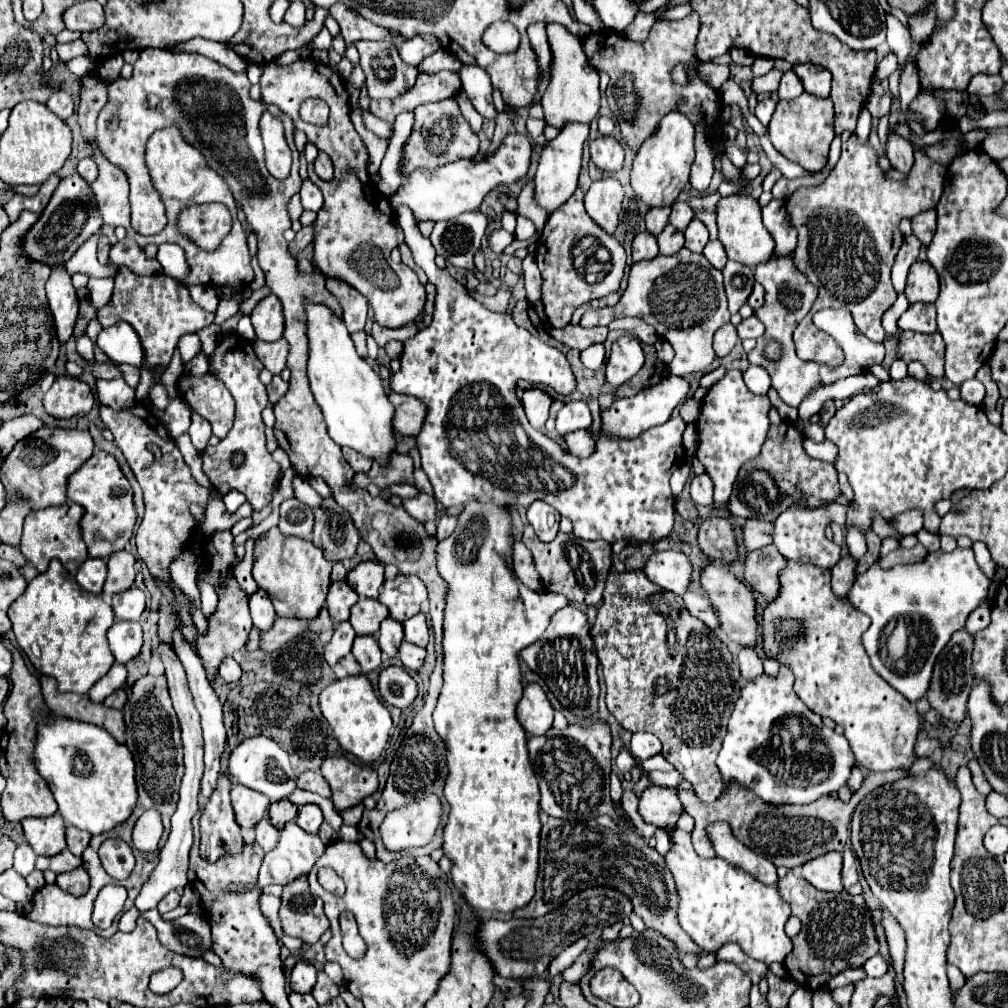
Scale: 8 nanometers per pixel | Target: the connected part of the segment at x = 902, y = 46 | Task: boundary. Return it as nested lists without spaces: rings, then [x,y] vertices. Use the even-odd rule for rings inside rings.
[[[887,13],[887,43],[889,43],[889,47],[893,47],[893,53],[899,59],[899,73],[903,73],[907,55],[911,51],[911,35],[901,25],[901,21],[897,17],[893,17],[891,13]]]

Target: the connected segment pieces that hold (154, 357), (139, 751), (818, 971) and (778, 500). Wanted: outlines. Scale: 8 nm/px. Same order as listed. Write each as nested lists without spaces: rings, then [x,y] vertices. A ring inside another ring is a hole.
[[[117,267],[117,275],[113,277],[115,289],[111,301],[97,311],[97,321],[103,327],[109,327],[117,321],[127,321],[131,327],[139,333],[143,349],[147,353],[147,361],[143,367],[155,367],[155,365],[169,365],[171,355],[175,351],[177,339],[183,333],[197,333],[199,329],[213,323],[215,313],[209,313],[201,309],[189,295],[187,285],[175,281],[173,277],[165,273],[153,273],[153,275],[137,275],[129,267]]]
[[[145,675],[139,681],[133,683],[131,687],[131,695],[123,707],[123,717],[125,717],[125,725],[127,725],[127,749],[133,753],[135,759],[135,771],[137,771],[137,805],[129,817],[129,823],[123,823],[121,829],[115,827],[113,831],[109,831],[107,835],[101,837],[119,837],[123,841],[127,841],[131,847],[131,823],[137,821],[137,817],[141,813],[145,813],[151,807],[157,807],[165,825],[163,837],[159,847],[163,847],[163,843],[167,841],[169,835],[169,819],[175,813],[177,807],[177,799],[179,799],[179,785],[181,785],[181,777],[183,777],[183,745],[181,745],[181,725],[177,721],[175,709],[171,705],[171,697],[169,697],[169,689],[167,689],[167,681],[165,677],[153,677],[153,675]]]
[[[789,871],[777,881],[779,895],[789,903],[791,915],[803,921],[803,929],[793,937],[793,953],[785,959],[785,969],[791,979],[797,981],[807,991],[823,987],[833,975],[849,967],[861,967],[869,957],[877,953],[877,941],[873,935],[873,925],[865,901],[861,895],[851,897],[847,891],[823,893],[815,891],[805,879]]]
[[[783,421],[779,425],[771,425],[761,455],[739,471],[727,509],[735,517],[759,519],[761,515],[763,521],[771,521],[775,515],[779,515],[779,511],[789,509],[789,505],[799,497],[795,495],[795,487],[801,487],[799,495],[807,499],[809,509],[815,509],[821,503],[829,503],[837,497],[837,469],[831,463],[811,459],[803,449],[803,433],[793,423]]]

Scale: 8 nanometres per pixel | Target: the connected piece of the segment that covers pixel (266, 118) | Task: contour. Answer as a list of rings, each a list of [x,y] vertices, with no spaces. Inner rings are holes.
[[[265,111],[259,126],[265,145],[267,169],[275,179],[283,179],[289,175],[289,145],[285,141],[283,123],[279,117],[273,117]]]

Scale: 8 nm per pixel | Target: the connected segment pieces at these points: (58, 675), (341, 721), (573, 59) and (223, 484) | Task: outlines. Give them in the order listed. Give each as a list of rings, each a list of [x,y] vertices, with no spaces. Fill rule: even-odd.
[[[53,559],[45,573],[37,575],[33,581],[29,581],[25,593],[11,605],[9,619],[13,623],[13,633],[17,637],[19,647],[23,649],[39,673],[51,675],[57,679],[57,683],[59,683],[57,691],[61,691],[61,693],[65,693],[65,691],[87,693],[95,685],[95,681],[99,681],[109,671],[109,667],[115,661],[113,653],[109,651],[107,637],[105,637],[107,629],[115,621],[111,605],[105,601],[105,597],[91,595],[89,591],[83,591],[79,587],[79,583],[75,583],[75,579],[71,579],[67,575],[67,571],[59,563],[59,559]]]
[[[365,675],[333,681],[329,687],[325,687],[321,691],[319,705],[321,705],[323,717],[331,725],[333,735],[339,741],[339,745],[343,747],[343,751],[357,757],[363,765],[369,765],[379,759],[379,755],[383,753],[387,739],[389,739],[391,715],[389,715],[387,707],[383,705],[383,701],[377,699],[377,695]]]
[[[549,23],[547,39],[551,47],[551,77],[549,85],[541,97],[545,109],[545,121],[553,127],[565,127],[567,123],[591,123],[599,111],[599,73],[589,67],[583,49],[579,47],[579,37],[571,35],[563,25]]]
[[[237,335],[225,337],[209,357],[209,365],[213,369],[213,375],[225,383],[225,387],[231,391],[235,403],[237,403],[237,413],[235,413],[235,423],[231,431],[227,433],[225,439],[221,439],[215,447],[207,445],[205,451],[201,453],[203,457],[203,473],[209,477],[209,481],[221,491],[229,493],[233,489],[241,491],[253,511],[261,511],[265,505],[271,503],[275,483],[279,479],[279,465],[273,461],[271,453],[265,449],[265,423],[261,419],[261,411],[265,409],[267,401],[267,391],[265,385],[259,381],[259,373],[263,369],[263,363],[259,363],[257,355],[253,353],[253,347],[249,343],[249,353],[243,349],[243,341]],[[233,451],[243,451],[245,453],[245,465],[239,469],[231,469],[231,453]]]

